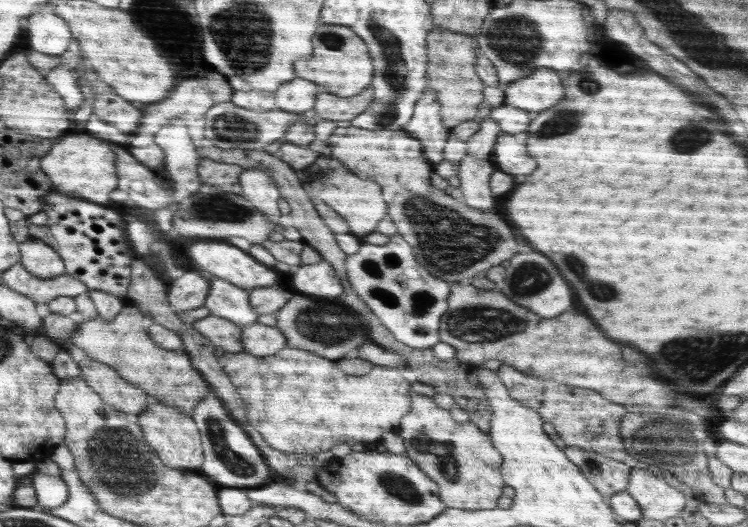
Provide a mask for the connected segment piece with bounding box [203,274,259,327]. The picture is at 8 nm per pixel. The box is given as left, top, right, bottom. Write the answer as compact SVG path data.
M210 275L209 291L203 304L210 314L231 320L242 327L256 322L259 314L250 304L249 290Z

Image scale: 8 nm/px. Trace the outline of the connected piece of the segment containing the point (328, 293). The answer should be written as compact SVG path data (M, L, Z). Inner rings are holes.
M329 262L302 265L292 276L292 288L311 297L341 299L344 295L340 277Z

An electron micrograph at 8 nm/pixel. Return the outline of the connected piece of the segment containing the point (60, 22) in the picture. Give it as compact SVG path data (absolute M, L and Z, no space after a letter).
M42 6L42 10L28 18L30 46L32 50L60 57L65 51L70 36L70 30L64 18L56 16L52 6Z

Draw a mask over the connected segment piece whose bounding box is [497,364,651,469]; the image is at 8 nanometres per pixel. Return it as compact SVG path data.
M504 364L497 370L497 375L508 390L508 395L538 412L544 422L549 422L556 429L566 446L595 450L630 468L651 468L646 462L638 460L637 456L630 456L625 449L619 430L621 420L628 412L621 404L610 402L598 392L586 388L526 376L517 368Z

